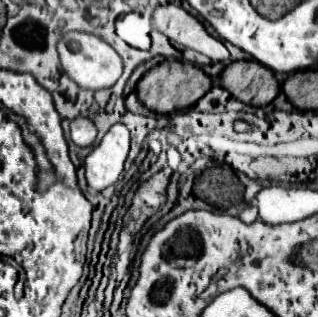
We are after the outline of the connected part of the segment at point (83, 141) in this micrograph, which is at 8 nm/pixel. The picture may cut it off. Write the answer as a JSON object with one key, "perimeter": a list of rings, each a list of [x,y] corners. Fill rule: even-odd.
{"perimeter":[[[74,118],[70,122],[70,138],[76,146],[92,146],[96,138],[96,126],[88,118]]]}

